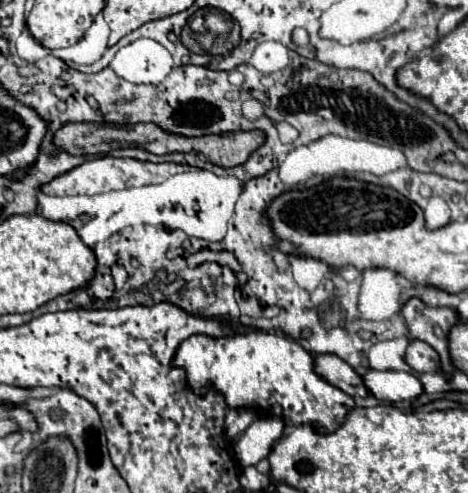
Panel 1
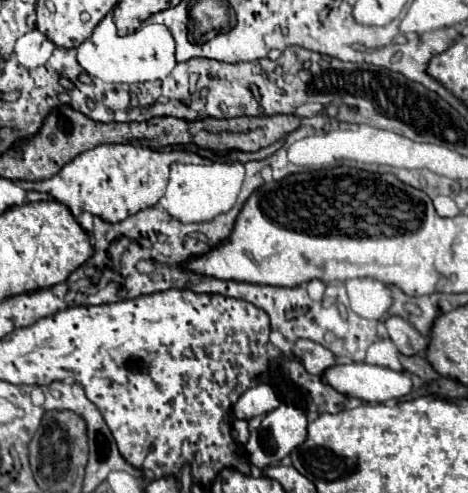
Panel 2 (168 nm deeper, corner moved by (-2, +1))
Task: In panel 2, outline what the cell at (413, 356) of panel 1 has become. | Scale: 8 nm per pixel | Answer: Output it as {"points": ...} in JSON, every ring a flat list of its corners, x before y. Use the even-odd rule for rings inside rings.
{"points":[[389,316,385,320,389,338,393,340,393,344,399,348,401,354,405,356,415,356,417,352,423,352,427,348,427,338,421,336,407,320,403,320,401,316]]}

